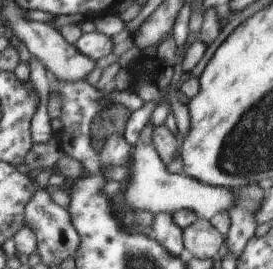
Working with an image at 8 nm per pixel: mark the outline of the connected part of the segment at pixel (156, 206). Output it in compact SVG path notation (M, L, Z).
M148 122L134 145L134 160L129 166L129 179L123 183L122 204L132 212L137 213L140 210L146 210L146 212L152 212L154 216L160 212L172 212L173 215L178 210L190 210L190 212L197 214L197 218L208 221L218 212L230 210L236 204L236 192L234 190L197 181L184 173L172 174L166 169L167 162L161 158L154 148L154 128L156 128L156 124Z

